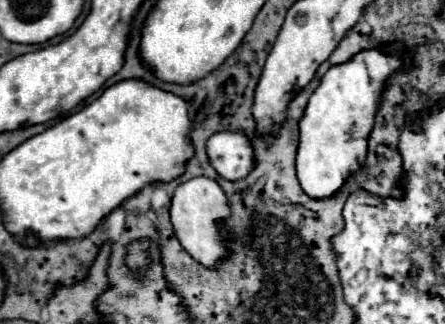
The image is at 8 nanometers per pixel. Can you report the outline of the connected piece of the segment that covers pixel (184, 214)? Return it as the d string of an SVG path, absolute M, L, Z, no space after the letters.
M197 176L197 178L191 178L189 182L179 184L171 198L169 216L171 216L171 224L181 246L197 262L201 262L207 268L213 268L221 258L227 256L227 246L225 246L227 232L219 228L219 222L229 216L229 206L227 206L227 198L221 186L215 180L207 176Z

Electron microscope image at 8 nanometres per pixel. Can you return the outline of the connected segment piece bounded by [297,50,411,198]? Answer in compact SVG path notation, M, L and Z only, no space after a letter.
M363 50L357 56L353 56L349 62L329 68L329 72L321 78L321 84L311 94L305 116L299 122L301 138L299 138L299 150L297 150L297 178L303 186L303 190L311 198L327 198L333 192L337 192L343 182L353 174L357 168L365 164L367 158L367 136L373 128L375 110L379 104L379 98L385 90L385 82L389 76L393 76L397 70L407 68L411 64L411 54L405 52L405 58L399 58L397 54L385 54L381 50Z

